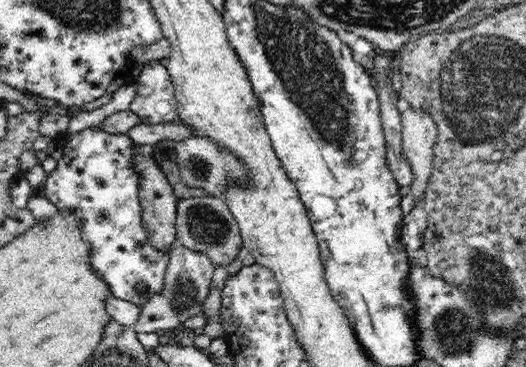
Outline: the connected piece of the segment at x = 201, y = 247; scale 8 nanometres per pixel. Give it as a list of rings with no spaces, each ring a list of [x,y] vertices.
[[[204,196],[178,202],[178,240],[192,252],[206,255],[214,268],[226,268],[246,253],[242,231],[224,199]]]

